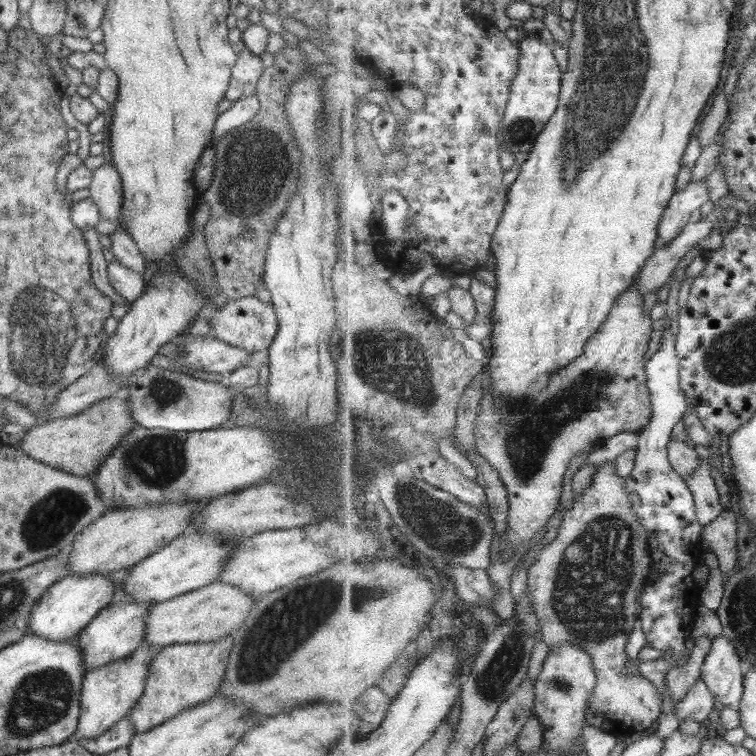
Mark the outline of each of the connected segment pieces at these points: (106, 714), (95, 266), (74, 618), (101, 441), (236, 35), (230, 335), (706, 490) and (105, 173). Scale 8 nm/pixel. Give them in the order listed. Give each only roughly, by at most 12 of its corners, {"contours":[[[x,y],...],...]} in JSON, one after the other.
{"contours":[[[158,646],[84,673],[70,740],[127,716]],[[96,234],[87,241],[91,278],[95,289],[111,303],[129,305],[109,285],[102,245]],[[109,573],[47,587],[31,635],[74,640],[111,600]],[[96,400],[20,436],[29,458],[90,476],[135,426],[127,403]],[[228,30],[236,54],[224,98],[235,102],[256,92],[264,66],[244,44]],[[227,302],[209,316],[210,334],[251,354],[277,330],[271,302]],[[701,461],[686,483],[694,492],[700,523],[725,510],[711,474]],[[105,161],[86,188],[101,218],[118,226],[122,188],[116,168]]]}

